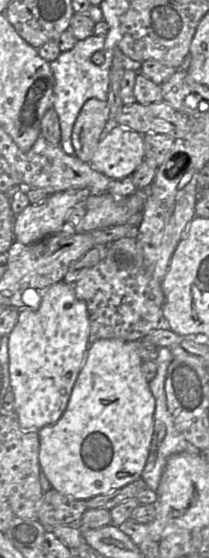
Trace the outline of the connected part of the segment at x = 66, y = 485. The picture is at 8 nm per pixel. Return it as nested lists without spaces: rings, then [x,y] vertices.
[[[153,329],[139,340],[98,339],[90,346],[64,413],[57,422],[38,431],[39,464],[55,490],[74,499],[88,500],[141,478],[154,431],[155,398],[141,369],[140,345],[149,341],[157,347],[169,347],[182,339],[184,336],[170,329]]]

